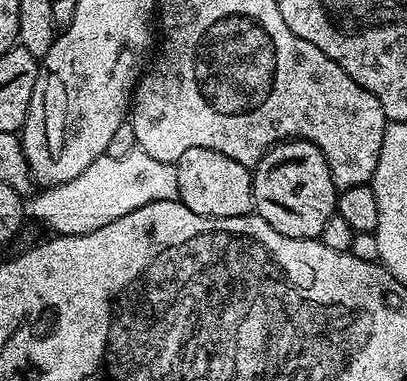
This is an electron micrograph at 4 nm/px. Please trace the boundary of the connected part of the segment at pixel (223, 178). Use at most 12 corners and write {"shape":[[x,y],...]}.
{"shape":[[190,147],[178,200],[208,219],[253,212],[249,166]]}

